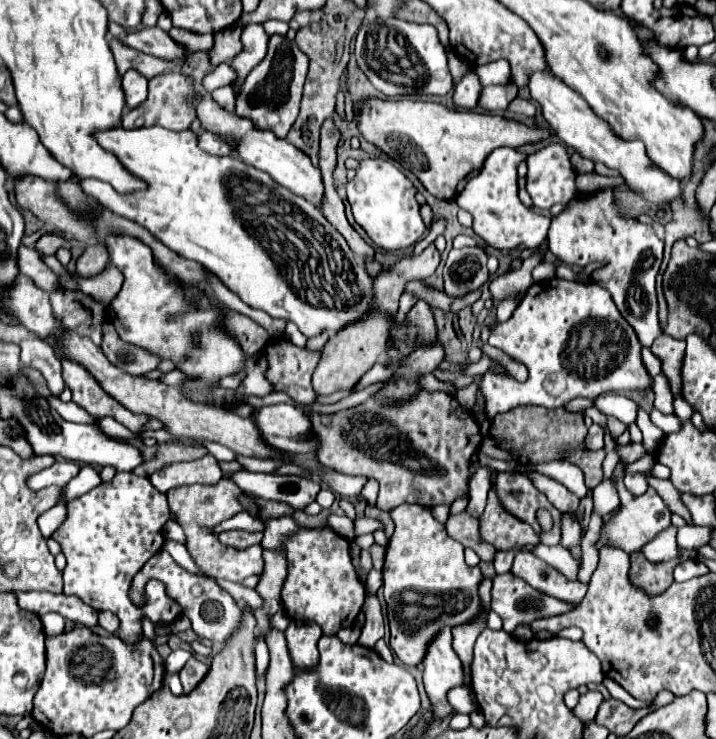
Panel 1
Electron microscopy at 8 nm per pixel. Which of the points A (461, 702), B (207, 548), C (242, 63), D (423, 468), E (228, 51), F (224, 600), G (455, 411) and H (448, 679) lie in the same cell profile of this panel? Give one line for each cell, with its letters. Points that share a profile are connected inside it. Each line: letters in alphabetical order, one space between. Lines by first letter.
A
B
C
D G
E
F
H

